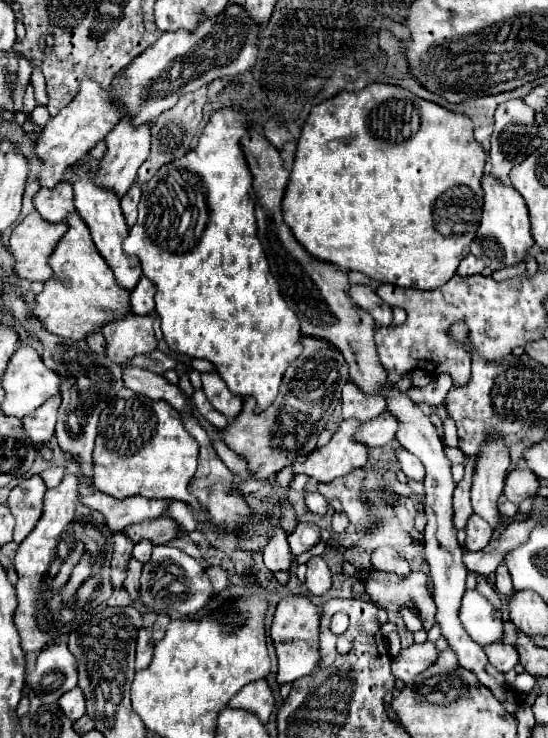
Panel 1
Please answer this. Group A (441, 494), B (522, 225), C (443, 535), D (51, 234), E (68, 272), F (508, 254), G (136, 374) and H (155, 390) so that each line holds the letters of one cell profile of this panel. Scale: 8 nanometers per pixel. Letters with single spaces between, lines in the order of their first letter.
A C
B F
D
E
G H

